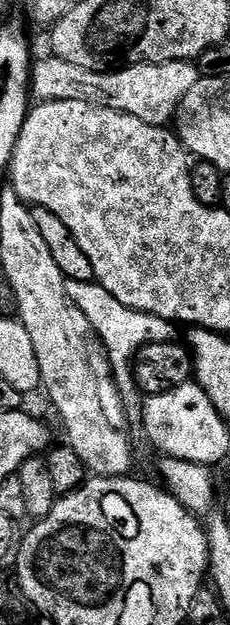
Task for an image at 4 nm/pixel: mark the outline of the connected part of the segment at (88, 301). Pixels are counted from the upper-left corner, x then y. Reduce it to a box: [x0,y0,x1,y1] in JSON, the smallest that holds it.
[68,282,176,403]

